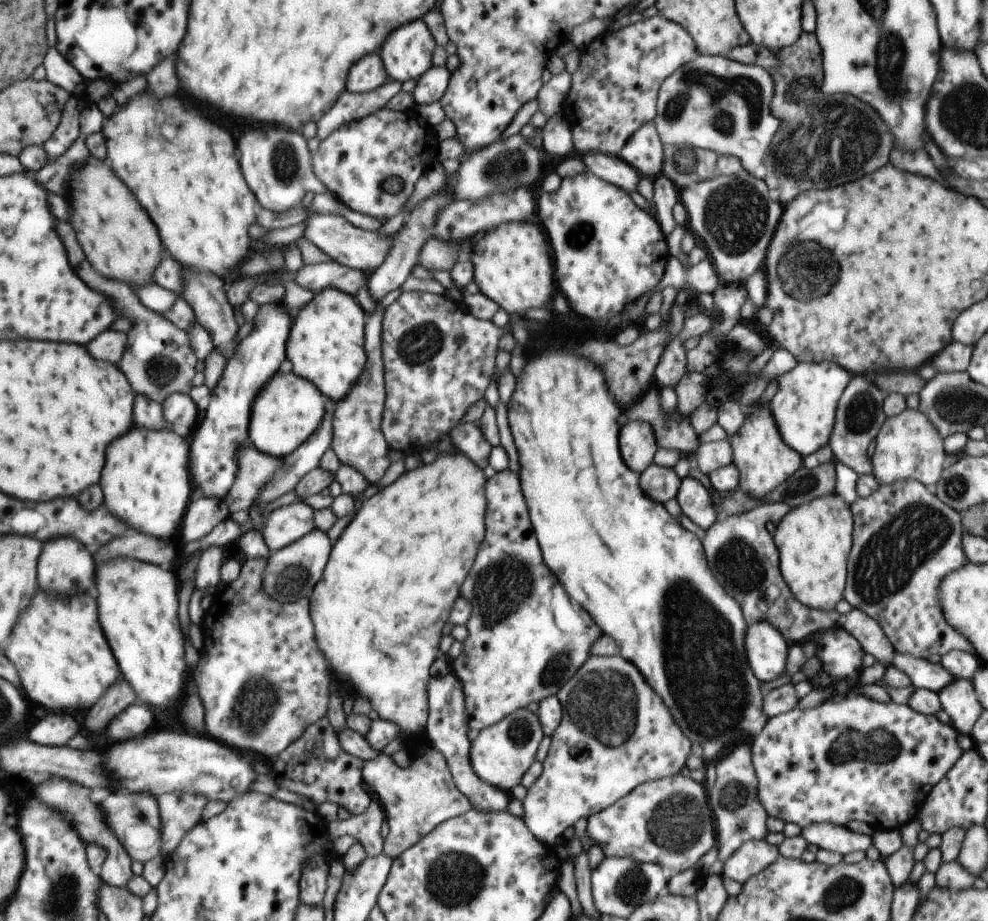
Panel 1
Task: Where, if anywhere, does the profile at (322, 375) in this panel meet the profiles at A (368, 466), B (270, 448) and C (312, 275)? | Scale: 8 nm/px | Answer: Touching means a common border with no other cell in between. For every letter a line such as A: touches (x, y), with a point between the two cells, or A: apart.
A: touches (363, 368)
B: touches (313, 382)
C: touches (337, 288)

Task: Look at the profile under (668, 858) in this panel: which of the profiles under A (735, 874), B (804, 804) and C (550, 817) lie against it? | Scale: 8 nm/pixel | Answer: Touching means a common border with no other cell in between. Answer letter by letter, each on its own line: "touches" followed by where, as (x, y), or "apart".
A: apart
B: apart
C: touches (628, 793)

